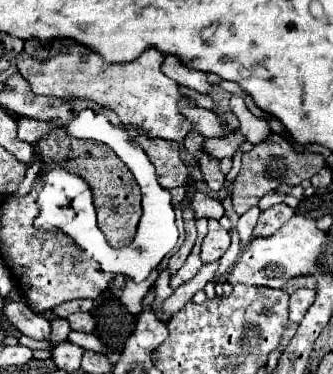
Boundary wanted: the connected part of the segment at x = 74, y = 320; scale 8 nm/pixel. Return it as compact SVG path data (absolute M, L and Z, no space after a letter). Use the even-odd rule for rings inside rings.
M83 312L83 314L71 314L67 320L69 320L69 324L71 324L71 330L93 332L93 328L95 328L93 316L91 316L89 312Z

